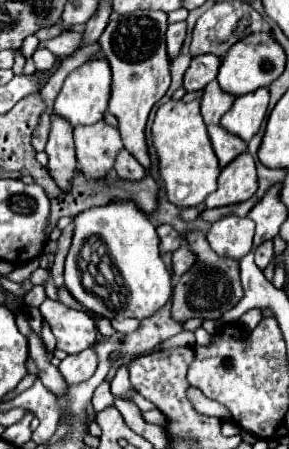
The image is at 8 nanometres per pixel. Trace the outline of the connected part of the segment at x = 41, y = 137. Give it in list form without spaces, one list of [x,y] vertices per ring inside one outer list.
[[[46,111],[44,115],[40,115],[40,123],[38,123],[36,131],[32,133],[32,147],[36,151],[44,151],[46,141],[48,141],[48,129],[50,129],[50,115]]]

